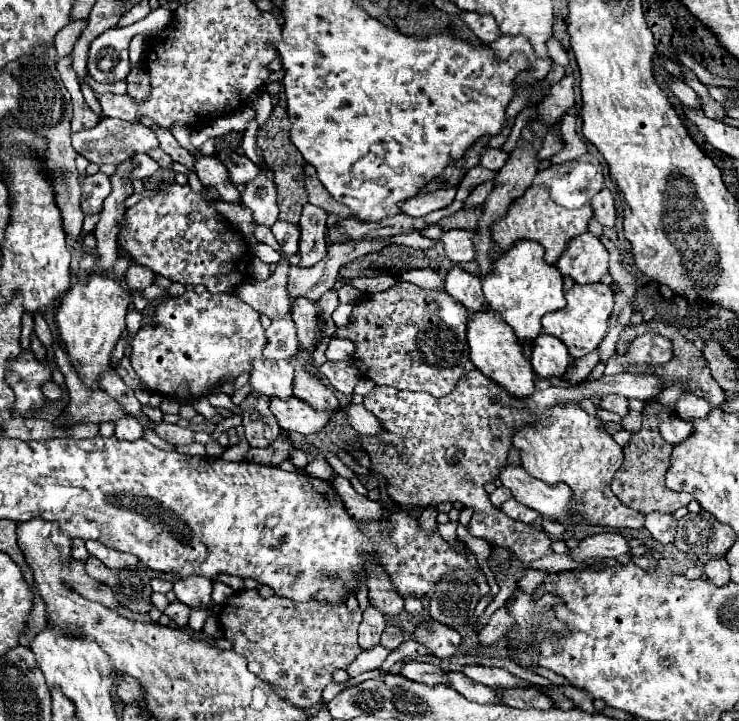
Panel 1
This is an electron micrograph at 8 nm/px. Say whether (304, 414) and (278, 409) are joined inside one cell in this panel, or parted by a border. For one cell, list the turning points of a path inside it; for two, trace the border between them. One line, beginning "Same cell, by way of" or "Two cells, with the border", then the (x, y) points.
Same cell, by way of (283, 411)

